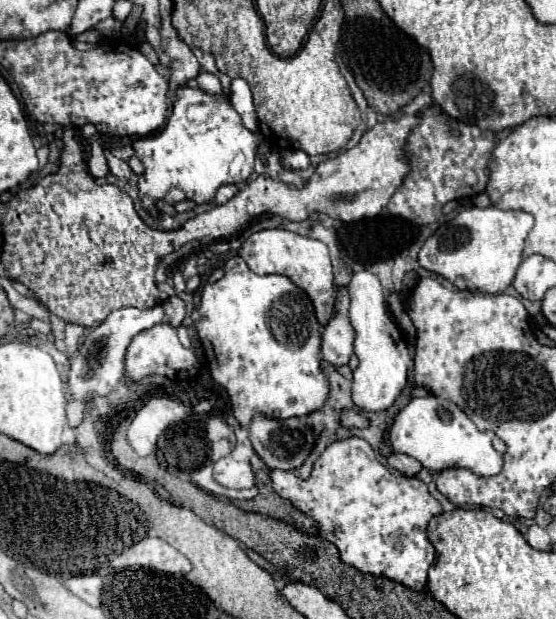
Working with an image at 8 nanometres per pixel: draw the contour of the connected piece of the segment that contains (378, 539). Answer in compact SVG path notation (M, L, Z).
M351 436L351 438L337 440L337 442L333 442L325 452L327 452L327 456L321 456L321 458L327 458L327 460L317 460L315 466L313 466L313 472L311 472L311 476L309 476L307 480L301 480L301 478L295 476L293 472L273 470L273 472L271 472L271 482L273 482L275 492L281 494L283 498L291 500L291 504L293 504L295 508L299 508L303 514L311 516L311 518L319 524L319 534L321 534L323 538L327 538L329 542L333 542L333 544L339 548L341 560L343 560L345 564L351 564L353 568L357 568L357 570L361 570L361 572L367 572L367 574L373 574L373 576L385 576L385 578L389 578L389 580L393 580L393 582L399 582L399 584L403 584L403 586L407 586L407 588L411 588L411 590L415 590L415 592L421 592L421 590L425 588L425 584L427 584L427 572L429 572L431 564L435 562L435 548L433 548L433 544L431 544L429 538L427 538L427 524L429 524L429 520L431 520L433 516L437 516L437 514L443 512L443 510L441 510L441 504L429 494L427 484L421 482L419 478L409 478L409 476L403 476L403 474L391 474L391 472L375 458L373 448L371 448L369 442L365 442L363 438Z

